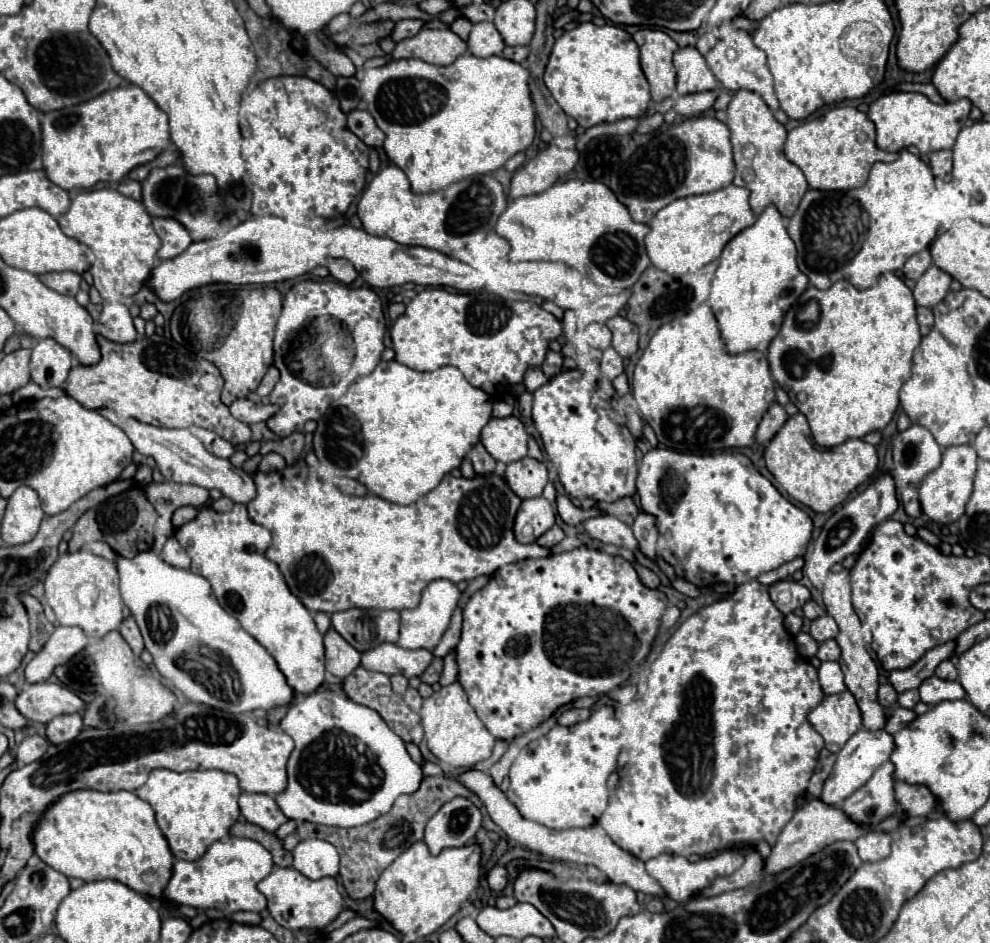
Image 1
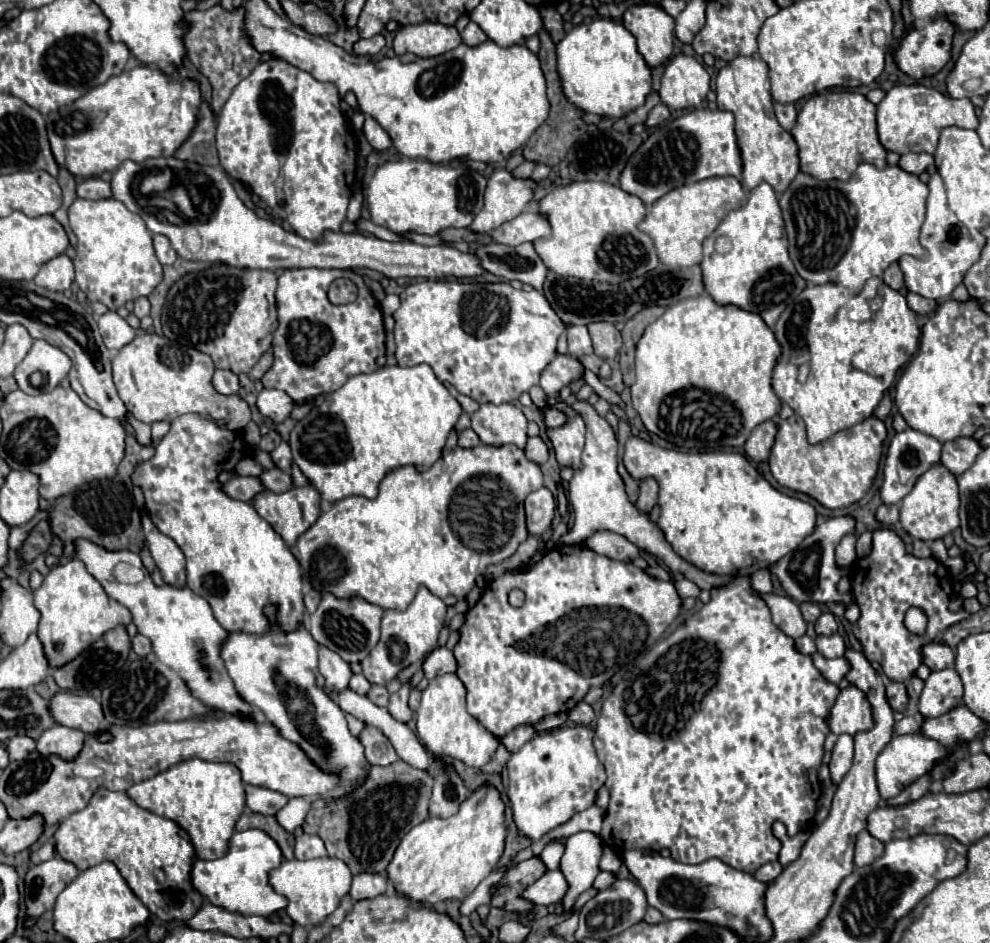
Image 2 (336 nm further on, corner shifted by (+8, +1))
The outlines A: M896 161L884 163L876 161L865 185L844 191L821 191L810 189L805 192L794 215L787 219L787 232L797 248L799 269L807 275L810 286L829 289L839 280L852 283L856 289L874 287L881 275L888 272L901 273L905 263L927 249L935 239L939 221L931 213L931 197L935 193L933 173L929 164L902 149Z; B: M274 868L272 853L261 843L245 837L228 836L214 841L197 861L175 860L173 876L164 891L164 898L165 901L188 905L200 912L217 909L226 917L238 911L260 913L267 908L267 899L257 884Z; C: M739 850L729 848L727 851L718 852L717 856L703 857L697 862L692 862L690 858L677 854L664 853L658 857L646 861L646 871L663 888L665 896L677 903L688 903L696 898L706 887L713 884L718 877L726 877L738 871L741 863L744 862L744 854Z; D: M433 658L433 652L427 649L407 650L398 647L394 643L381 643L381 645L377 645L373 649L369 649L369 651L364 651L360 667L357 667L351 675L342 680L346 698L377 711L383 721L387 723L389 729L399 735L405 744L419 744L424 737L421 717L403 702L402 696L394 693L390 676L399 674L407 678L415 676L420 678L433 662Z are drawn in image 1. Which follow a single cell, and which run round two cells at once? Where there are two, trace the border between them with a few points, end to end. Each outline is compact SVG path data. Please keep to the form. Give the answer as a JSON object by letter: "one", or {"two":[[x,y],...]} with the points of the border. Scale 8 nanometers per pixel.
{"A":"one","B":"one","C":"one","D":{"two":[[360,666],[375,670],[390,675]]}}

